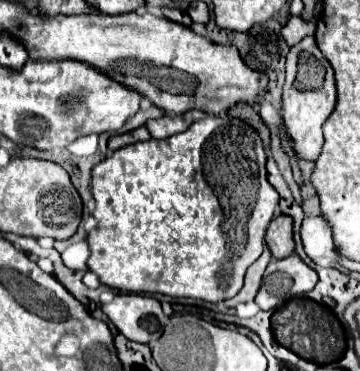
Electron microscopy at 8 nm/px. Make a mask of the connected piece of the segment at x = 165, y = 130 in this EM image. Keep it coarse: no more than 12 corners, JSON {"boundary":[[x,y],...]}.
{"boundary":[[191,112],[161,116],[145,126],[153,138],[167,138],[191,126]]}

